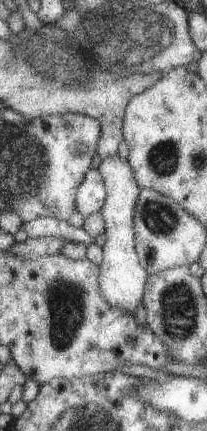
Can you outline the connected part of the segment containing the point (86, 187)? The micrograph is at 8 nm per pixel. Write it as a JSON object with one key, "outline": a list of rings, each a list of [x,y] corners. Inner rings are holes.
{"outline":[[[92,169],[80,184],[76,198],[76,210],[86,218],[102,211],[107,198],[104,180],[97,169]]]}

